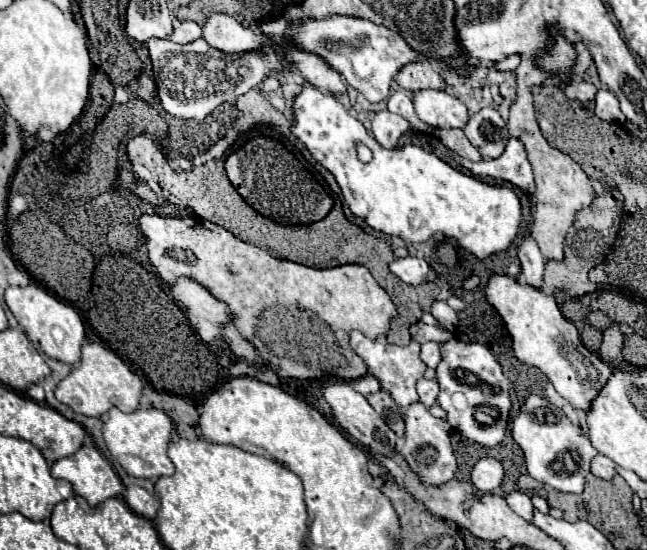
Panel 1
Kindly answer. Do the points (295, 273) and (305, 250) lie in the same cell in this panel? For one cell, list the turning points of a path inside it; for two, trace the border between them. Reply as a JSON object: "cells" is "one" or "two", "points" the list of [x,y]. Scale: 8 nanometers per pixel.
{"cells":"two","points":[[249,243],[267,250],[276,258],[291,260],[310,268],[328,269],[343,266],[344,264],[358,264]]}

